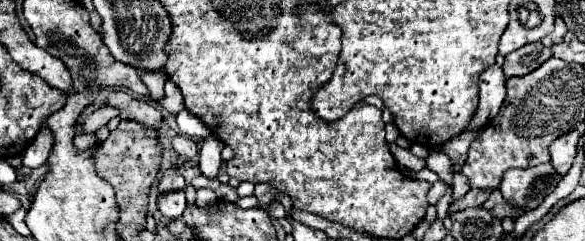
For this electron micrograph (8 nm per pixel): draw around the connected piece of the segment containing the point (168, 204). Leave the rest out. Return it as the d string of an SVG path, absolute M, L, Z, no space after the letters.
M183 190L159 194L159 198L157 198L157 208L163 212L163 216L167 216L167 218L171 218L171 220L181 218L181 214L183 214L183 210L185 210L185 194L183 194Z

